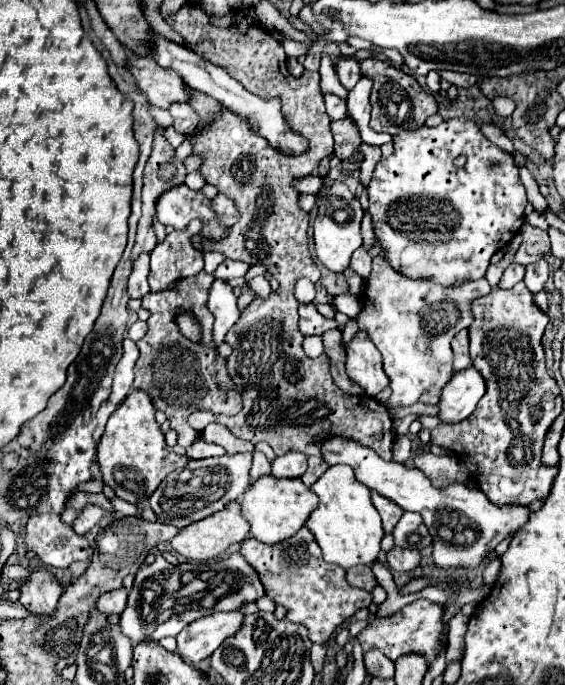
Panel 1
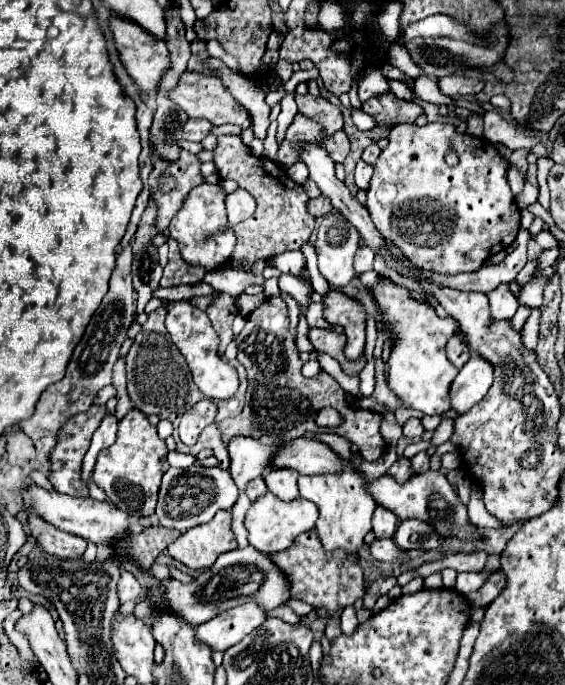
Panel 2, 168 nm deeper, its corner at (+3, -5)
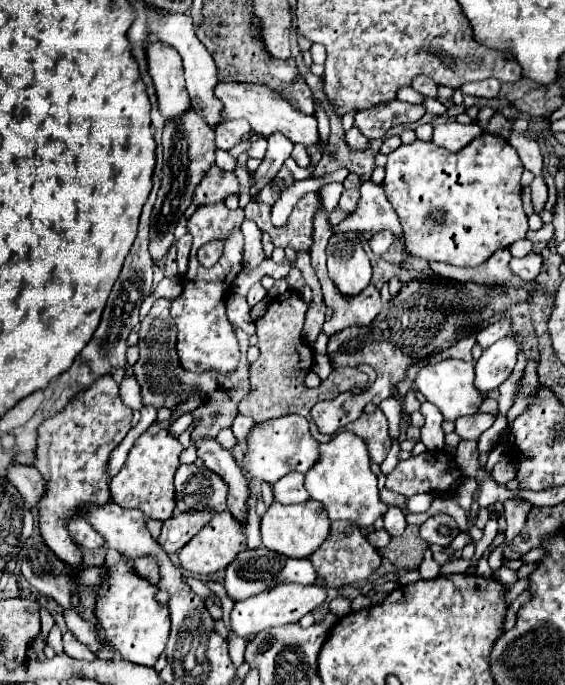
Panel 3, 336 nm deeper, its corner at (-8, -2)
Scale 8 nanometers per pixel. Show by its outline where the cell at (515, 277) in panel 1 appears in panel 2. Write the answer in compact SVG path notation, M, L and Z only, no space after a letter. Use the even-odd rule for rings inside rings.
M508 284L498 286L494 292L488 294L490 298L490 314L492 314L492 322L498 320L510 320L518 308L516 296L508 290Z

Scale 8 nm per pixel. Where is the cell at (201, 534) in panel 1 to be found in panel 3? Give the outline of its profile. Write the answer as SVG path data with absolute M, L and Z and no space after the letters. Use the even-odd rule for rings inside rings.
M223 511L223 513L215 513L213 519L203 527L203 531L199 531L195 539L191 539L183 549L179 549L179 561L181 567L191 573L211 575L219 569L225 569L235 559L235 555L245 549L247 549L247 539L243 527L239 525L239 521L235 521L235 517L229 511Z

